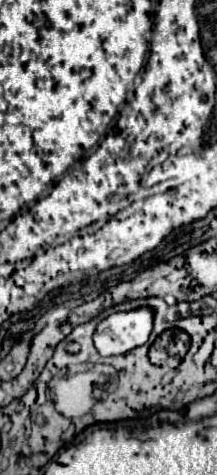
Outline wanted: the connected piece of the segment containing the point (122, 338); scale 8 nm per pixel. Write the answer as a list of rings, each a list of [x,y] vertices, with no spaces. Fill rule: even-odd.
[[[140,306],[128,312],[114,312],[100,320],[94,332],[94,346],[100,356],[124,354],[146,344],[154,322],[154,308]]]

